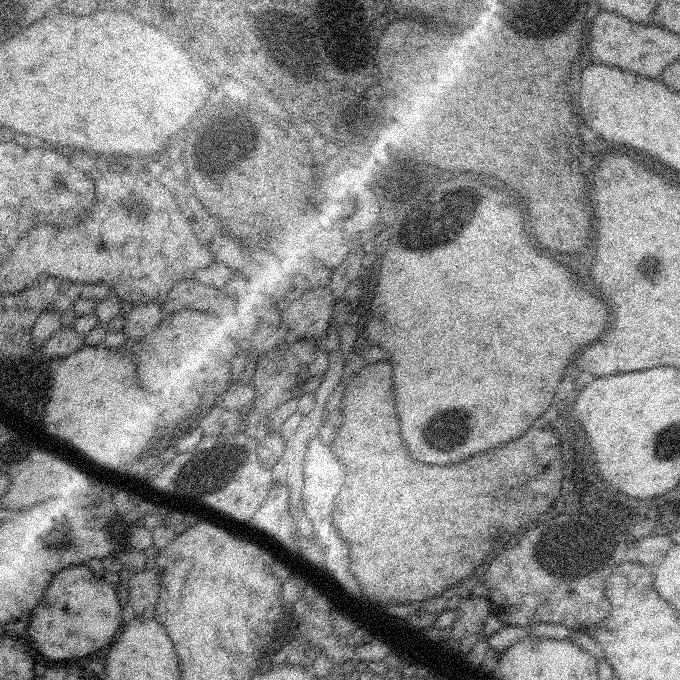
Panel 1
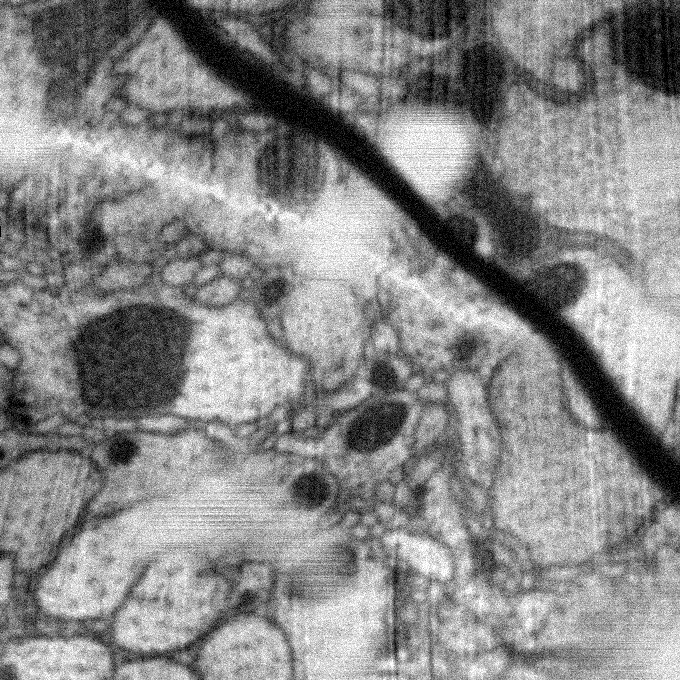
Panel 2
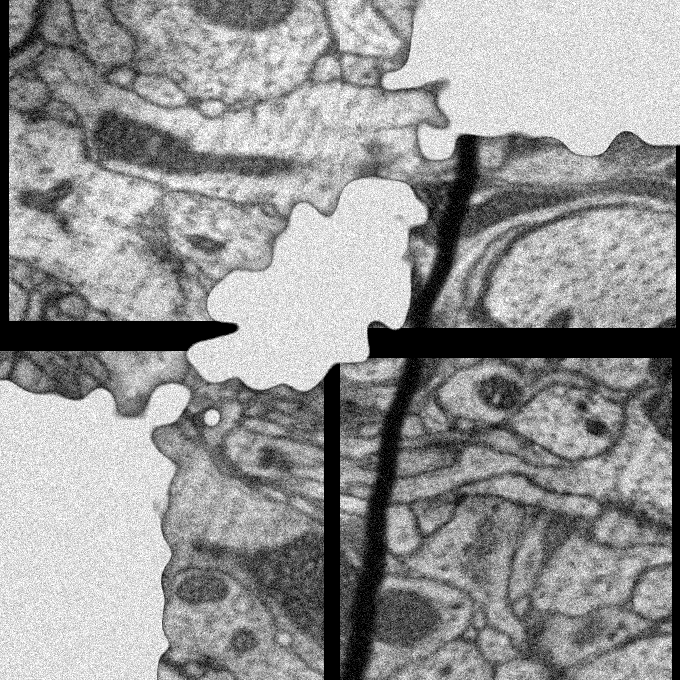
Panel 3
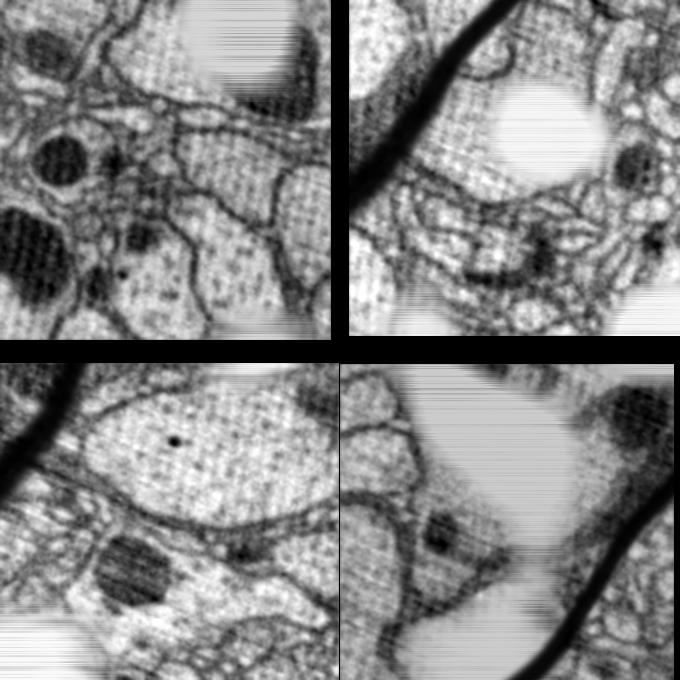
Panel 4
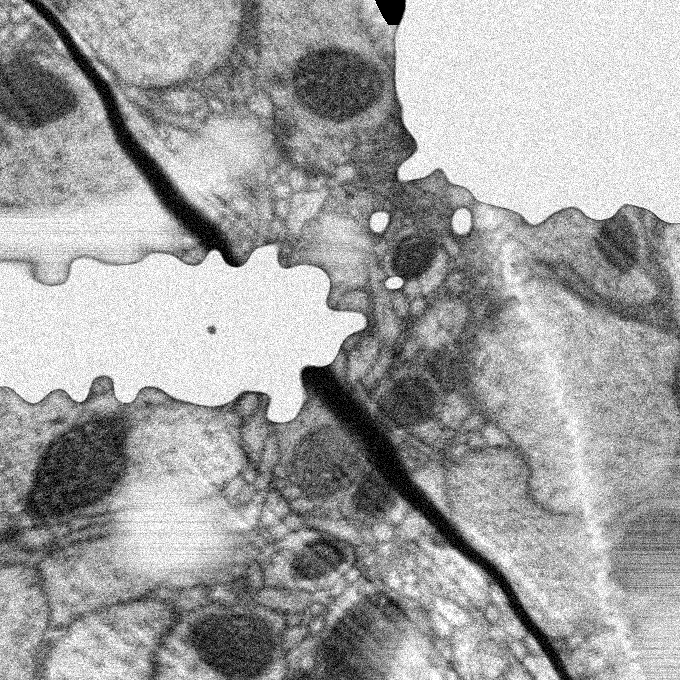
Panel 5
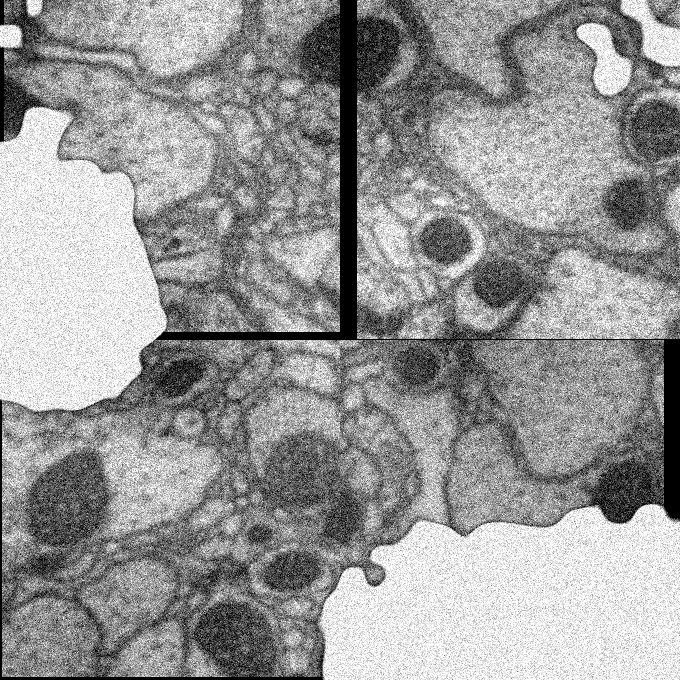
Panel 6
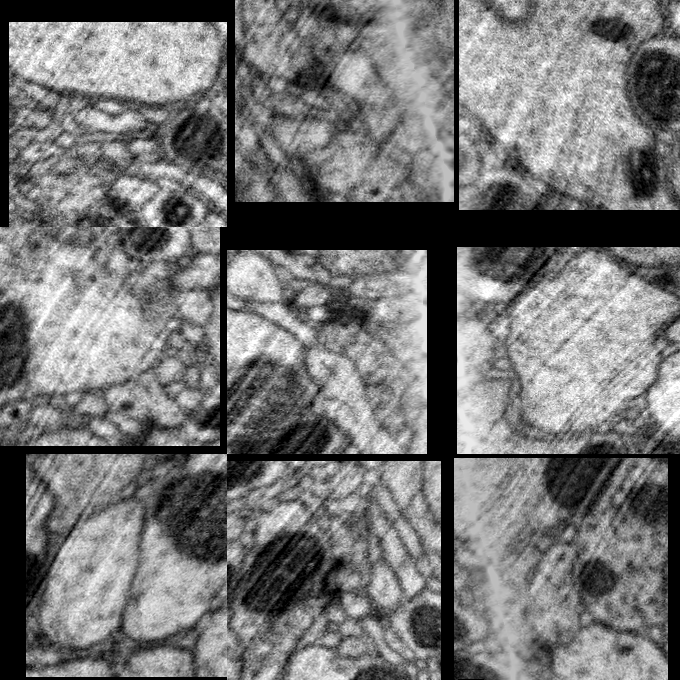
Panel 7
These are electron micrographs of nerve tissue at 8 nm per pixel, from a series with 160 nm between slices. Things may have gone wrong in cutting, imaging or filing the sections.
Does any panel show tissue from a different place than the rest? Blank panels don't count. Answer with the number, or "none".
3

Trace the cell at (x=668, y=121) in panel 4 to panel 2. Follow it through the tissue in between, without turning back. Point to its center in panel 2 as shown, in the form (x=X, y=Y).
(x=434, y=420)

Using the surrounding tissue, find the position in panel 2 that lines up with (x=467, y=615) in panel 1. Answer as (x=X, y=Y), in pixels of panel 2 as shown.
(x=629, y=574)

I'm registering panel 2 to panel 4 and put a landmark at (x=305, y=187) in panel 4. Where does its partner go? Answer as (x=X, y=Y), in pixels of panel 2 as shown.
(x=57, y=479)

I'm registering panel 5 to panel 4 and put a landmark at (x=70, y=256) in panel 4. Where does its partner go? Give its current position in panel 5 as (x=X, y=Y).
(x=322, y=648)

